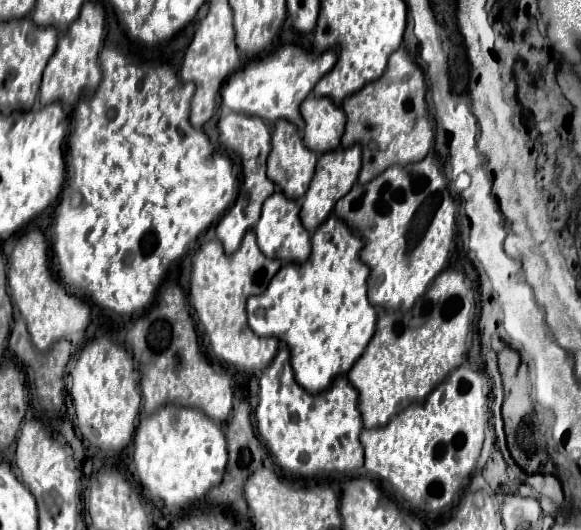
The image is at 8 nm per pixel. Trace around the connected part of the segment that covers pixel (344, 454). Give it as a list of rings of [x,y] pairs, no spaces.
[[[281,347],[275,359],[263,369],[259,405],[255,409],[257,433],[269,445],[277,465],[297,477],[363,467],[363,445],[359,443],[363,419],[355,387],[345,377],[337,377],[325,391],[311,395],[293,379],[289,359],[291,353],[287,347]]]

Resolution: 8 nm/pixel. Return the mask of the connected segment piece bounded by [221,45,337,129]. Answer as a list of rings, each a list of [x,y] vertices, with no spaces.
[[[281,45],[261,59],[253,59],[243,69],[235,71],[227,83],[221,87],[221,105],[229,111],[239,111],[245,115],[261,117],[263,121],[275,123],[277,119],[287,119],[299,129],[305,127],[299,105],[313,91],[315,83],[331,71],[337,61],[337,51],[327,49],[323,53],[305,51],[297,45]]]

